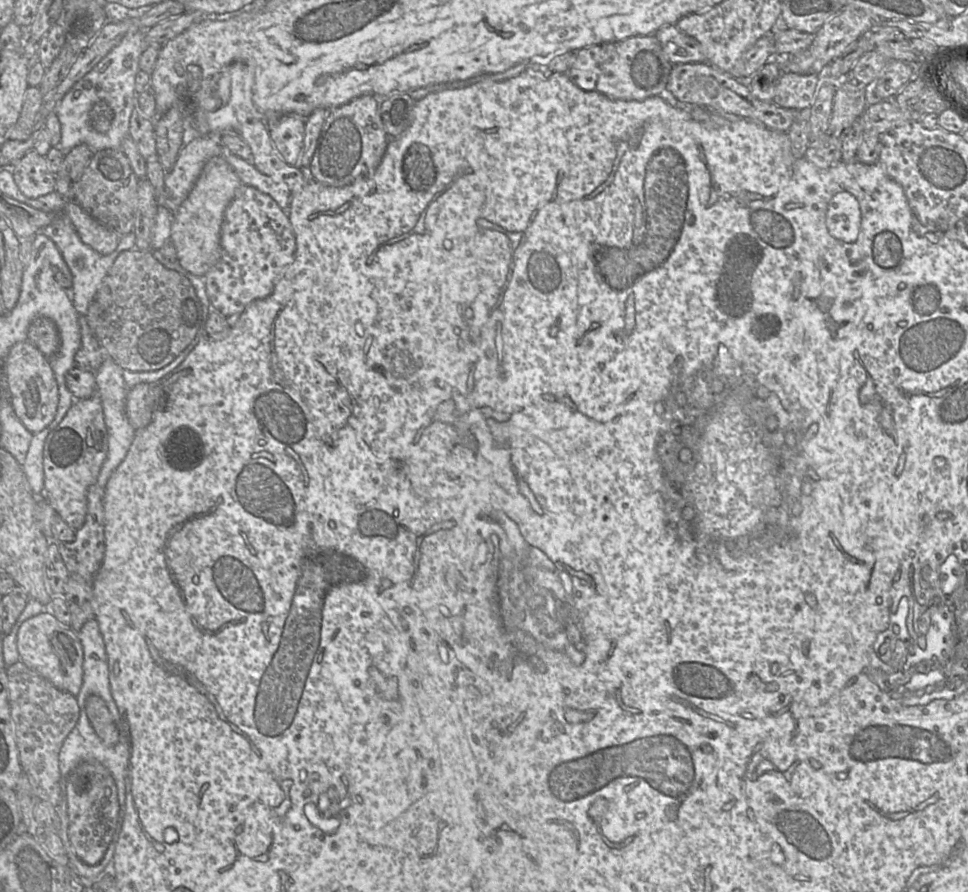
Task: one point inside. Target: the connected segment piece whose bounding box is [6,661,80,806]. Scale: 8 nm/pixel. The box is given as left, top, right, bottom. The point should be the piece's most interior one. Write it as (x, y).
(43, 715)

